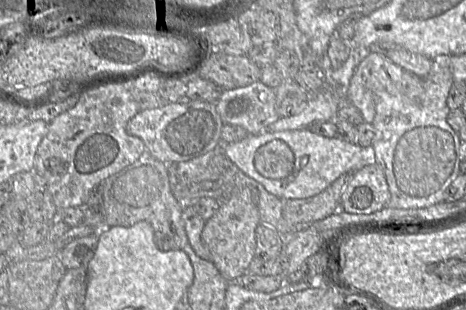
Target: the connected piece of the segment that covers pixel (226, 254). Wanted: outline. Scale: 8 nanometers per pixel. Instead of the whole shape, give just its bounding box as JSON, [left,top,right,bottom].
[202,188,261,281]

